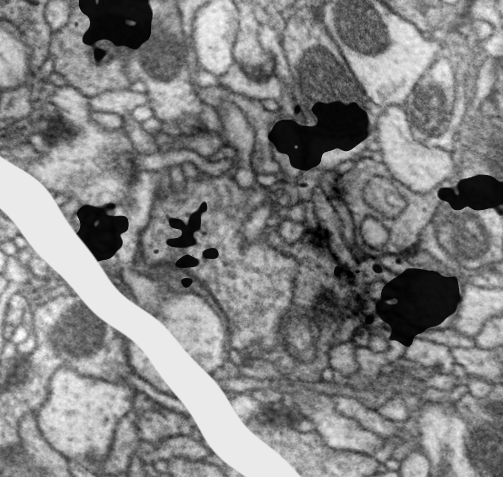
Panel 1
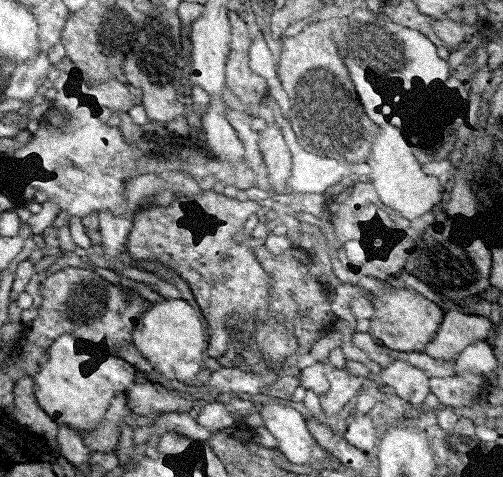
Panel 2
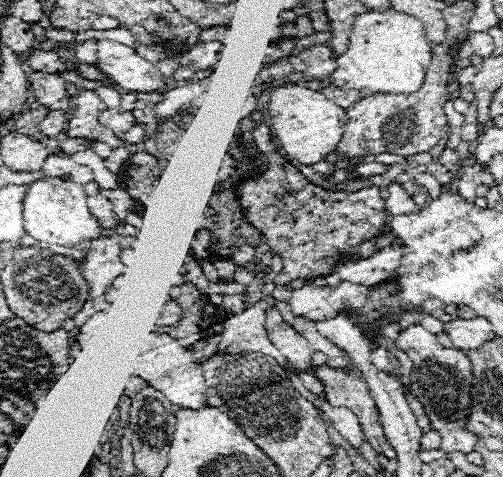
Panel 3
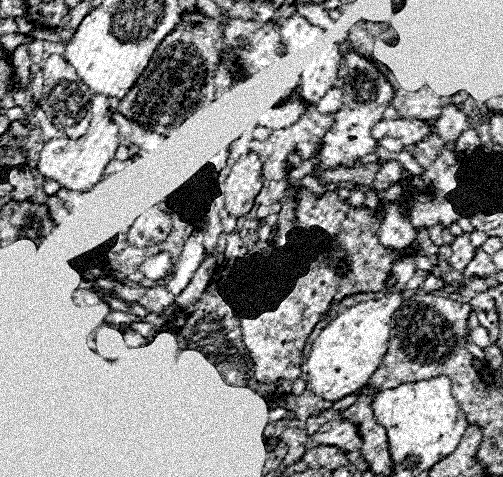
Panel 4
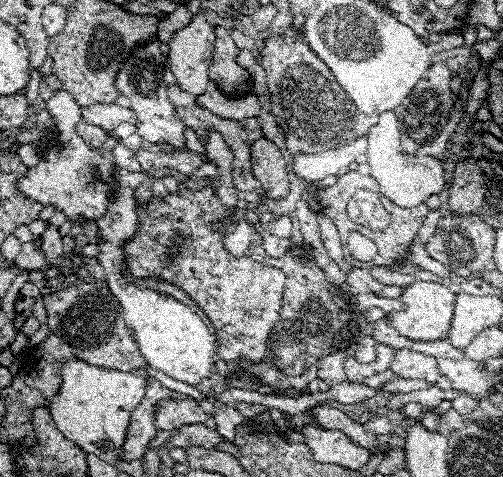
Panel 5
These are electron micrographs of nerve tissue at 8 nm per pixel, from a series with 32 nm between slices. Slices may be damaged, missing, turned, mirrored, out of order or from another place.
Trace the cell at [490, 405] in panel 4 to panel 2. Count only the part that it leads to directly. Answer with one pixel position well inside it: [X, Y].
[76, 301]

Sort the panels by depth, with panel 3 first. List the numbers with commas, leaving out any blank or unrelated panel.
3, 2, 1, 5, 4

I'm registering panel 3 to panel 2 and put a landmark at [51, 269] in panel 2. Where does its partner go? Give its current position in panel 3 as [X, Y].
[443, 142]

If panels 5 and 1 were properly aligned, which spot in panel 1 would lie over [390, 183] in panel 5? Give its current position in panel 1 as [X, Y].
[404, 170]

